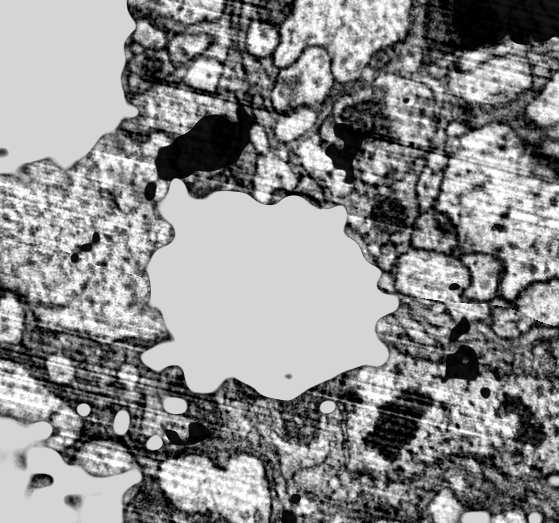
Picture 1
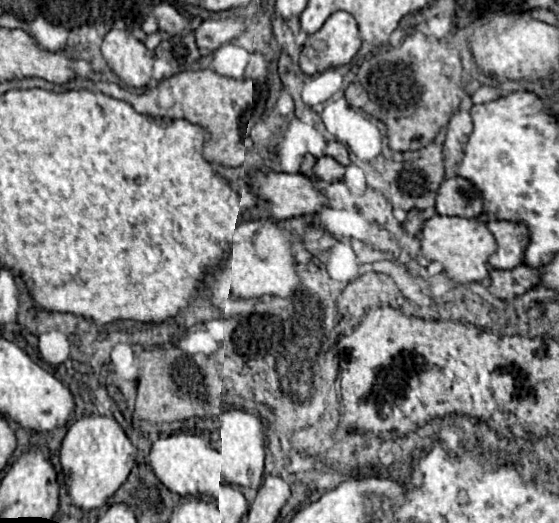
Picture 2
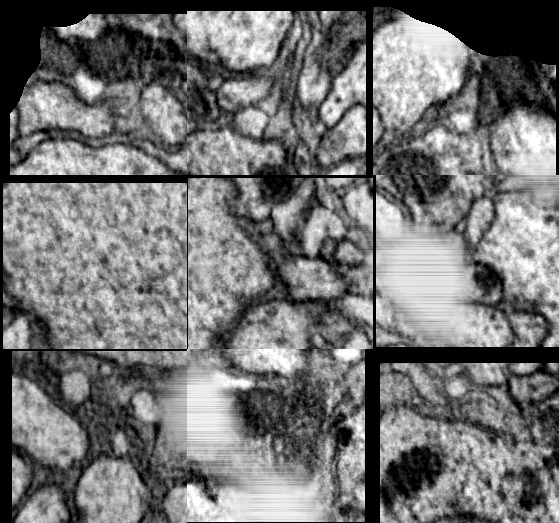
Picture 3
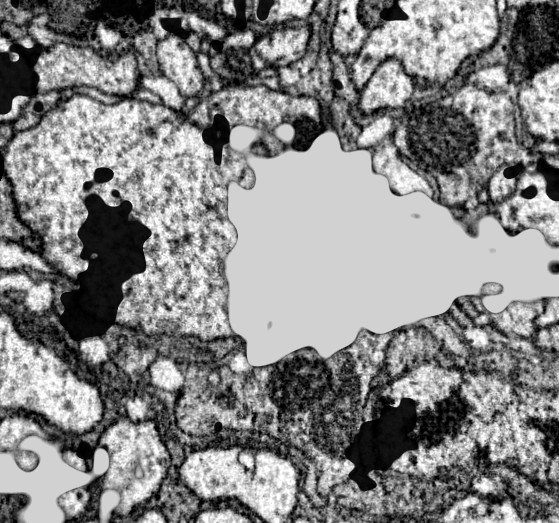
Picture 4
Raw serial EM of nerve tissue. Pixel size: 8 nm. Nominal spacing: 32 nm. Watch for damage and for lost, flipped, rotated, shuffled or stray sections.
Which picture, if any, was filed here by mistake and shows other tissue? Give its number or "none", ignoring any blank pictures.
none

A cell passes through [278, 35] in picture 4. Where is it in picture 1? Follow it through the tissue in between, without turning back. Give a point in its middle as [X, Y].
[182, 48]

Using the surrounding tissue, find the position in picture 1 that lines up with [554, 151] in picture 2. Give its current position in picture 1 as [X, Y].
[529, 183]

